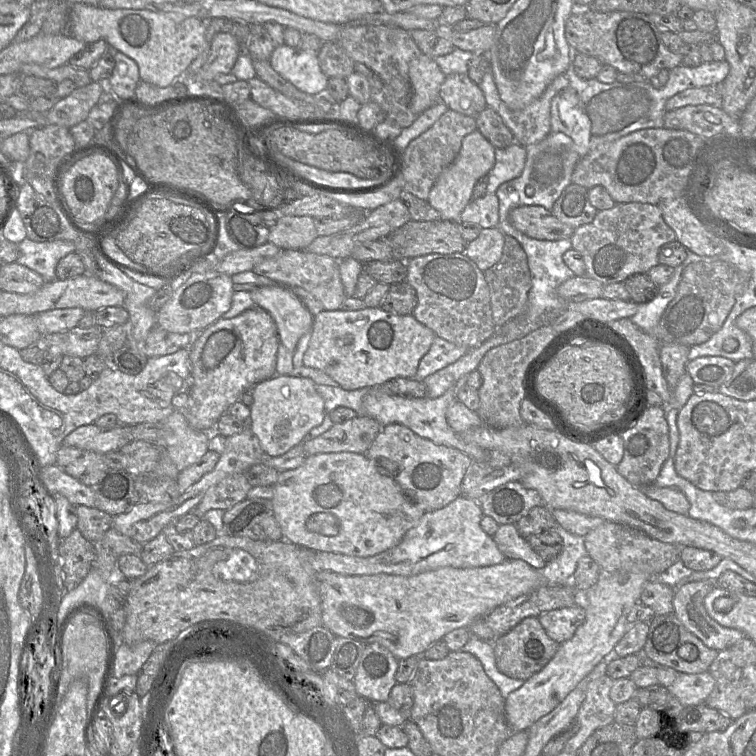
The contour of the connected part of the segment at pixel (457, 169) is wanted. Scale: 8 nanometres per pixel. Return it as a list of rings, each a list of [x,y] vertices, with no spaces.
[[[476,129],[463,138],[458,155],[435,181],[428,203],[441,214],[442,219],[459,221],[463,209],[473,199],[475,184],[488,175],[494,164],[495,147]]]

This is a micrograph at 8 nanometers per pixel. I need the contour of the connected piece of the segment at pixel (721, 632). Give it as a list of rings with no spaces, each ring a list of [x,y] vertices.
[[[710,580],[681,584],[675,588],[672,603],[676,617],[685,628],[708,648],[719,652],[733,646],[746,636],[738,629],[720,625],[707,613],[704,599],[714,586],[714,581]]]

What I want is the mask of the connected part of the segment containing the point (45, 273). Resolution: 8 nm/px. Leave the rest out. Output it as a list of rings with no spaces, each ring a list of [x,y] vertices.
[[[25,238],[18,244],[17,263],[39,273],[45,283],[57,280],[56,266],[61,258],[75,252],[75,245],[67,240],[38,242]]]

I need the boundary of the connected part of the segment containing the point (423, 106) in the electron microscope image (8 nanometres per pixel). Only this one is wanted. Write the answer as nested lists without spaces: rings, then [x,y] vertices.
[[[421,54],[409,65],[409,78],[412,87],[410,109],[420,115],[439,100],[439,91],[446,75],[434,58]]]

